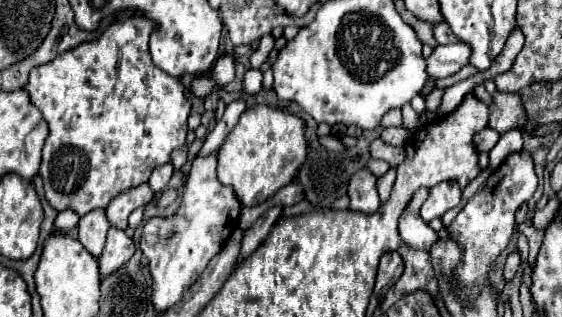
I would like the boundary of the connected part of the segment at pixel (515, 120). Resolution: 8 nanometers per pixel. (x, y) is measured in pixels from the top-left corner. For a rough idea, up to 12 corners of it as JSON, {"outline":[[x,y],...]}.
{"outline":[[496,92],[492,96],[488,126],[500,134],[528,120],[518,92]]}

